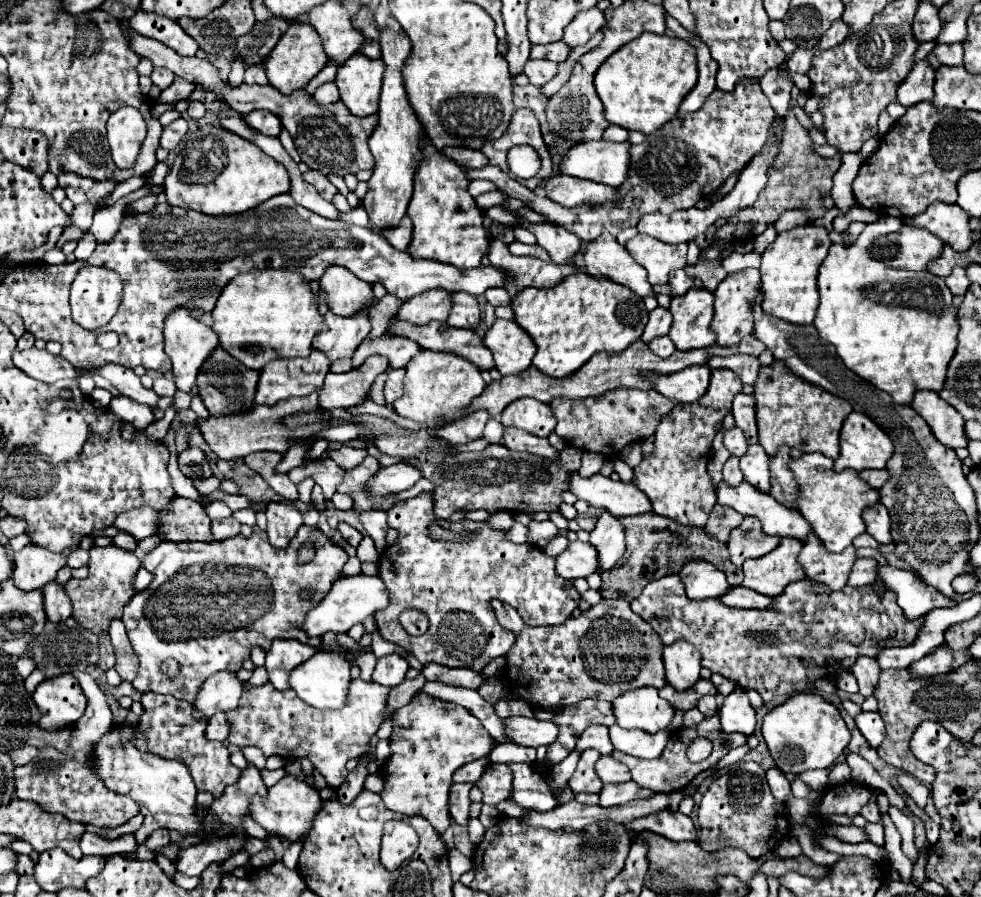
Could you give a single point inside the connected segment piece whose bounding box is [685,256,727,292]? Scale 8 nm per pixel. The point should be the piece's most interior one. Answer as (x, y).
(710, 273)

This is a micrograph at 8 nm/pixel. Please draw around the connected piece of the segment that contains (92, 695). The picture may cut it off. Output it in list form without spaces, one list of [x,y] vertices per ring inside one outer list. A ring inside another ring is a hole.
[[[73,672],[89,698],[89,708],[85,714],[77,720],[73,728],[73,736],[69,740],[69,748],[65,752],[49,748],[39,748],[39,756],[35,762],[29,762],[25,766],[15,766],[13,778],[15,778],[15,794],[21,800],[31,800],[41,806],[45,812],[63,814],[69,820],[101,826],[101,828],[117,828],[121,824],[127,824],[133,816],[139,814],[137,802],[133,802],[127,796],[111,792],[105,782],[99,778],[99,774],[93,770],[93,748],[101,740],[105,732],[109,732],[111,724],[111,710],[105,702],[103,692],[99,690],[97,682],[85,674],[85,672]]]

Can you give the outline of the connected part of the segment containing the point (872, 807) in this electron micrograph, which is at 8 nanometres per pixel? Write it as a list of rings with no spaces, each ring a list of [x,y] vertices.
[[[869,786],[869,792],[871,792],[871,800],[869,800],[869,804],[861,810],[861,816],[863,816],[867,822],[879,822],[879,824],[883,824],[883,820],[881,820],[881,810],[879,810],[879,806],[877,806],[877,796],[879,796],[881,790]]]

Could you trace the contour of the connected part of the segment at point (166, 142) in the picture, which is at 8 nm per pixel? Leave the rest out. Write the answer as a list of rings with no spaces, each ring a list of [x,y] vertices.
[[[177,118],[175,122],[171,122],[169,126],[163,128],[163,136],[161,136],[161,148],[167,148],[167,150],[173,150],[181,140],[183,136],[187,134],[187,122],[185,118]]]

